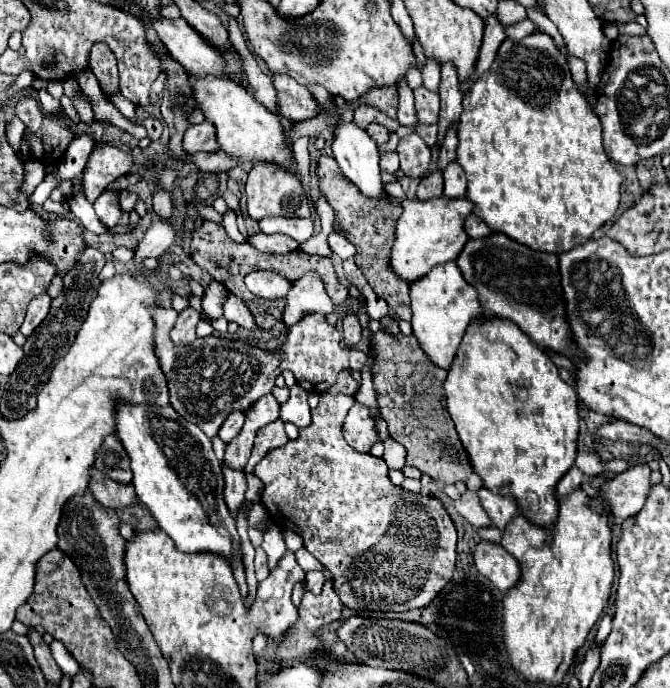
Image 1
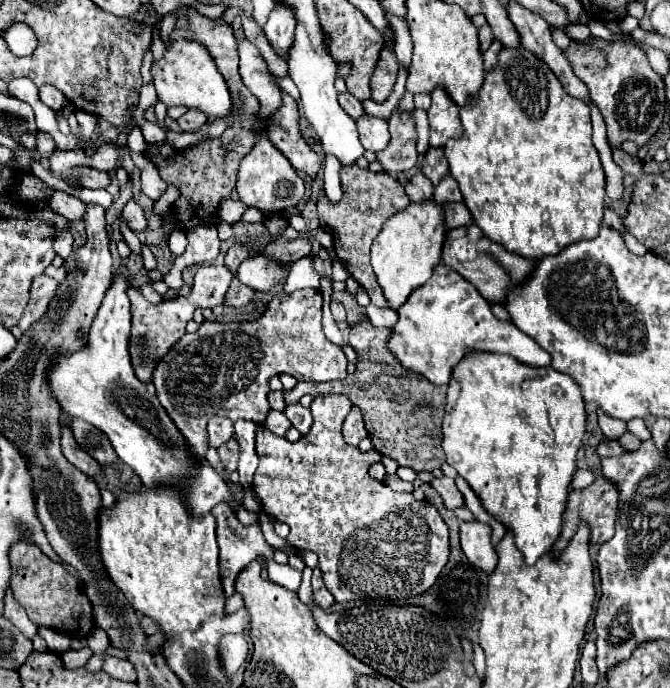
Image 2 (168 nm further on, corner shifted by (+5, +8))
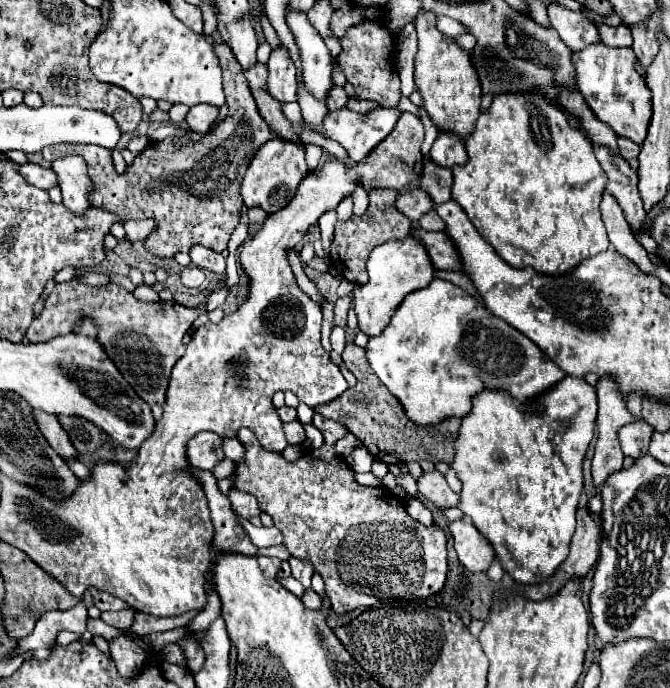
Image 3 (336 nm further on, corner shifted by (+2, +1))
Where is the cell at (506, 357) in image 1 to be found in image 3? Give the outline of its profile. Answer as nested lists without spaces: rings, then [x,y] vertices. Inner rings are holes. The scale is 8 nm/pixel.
[[[566,376],[564,380],[560,380],[550,390],[546,390],[546,392],[542,392],[536,398],[530,398],[526,402],[514,400],[514,396],[510,396],[506,390],[484,390],[484,392],[478,392],[478,396],[474,396],[474,400],[472,400],[472,412],[468,412],[462,418],[460,432],[458,432],[458,438],[454,442],[454,460],[450,464],[450,468],[456,472],[456,476],[462,482],[458,508],[466,516],[470,516],[474,526],[490,540],[490,544],[494,548],[494,554],[502,562],[504,570],[520,584],[538,584],[538,582],[542,582],[568,556],[568,546],[570,546],[572,534],[576,530],[576,518],[574,516],[576,516],[576,508],[578,508],[578,498],[580,498],[580,492],[582,492],[582,486],[584,486],[584,480],[582,480],[582,460],[584,460],[588,444],[590,444],[590,440],[594,436],[596,410],[598,410],[596,390],[590,384],[586,384],[584,378],[570,378],[570,376]]]

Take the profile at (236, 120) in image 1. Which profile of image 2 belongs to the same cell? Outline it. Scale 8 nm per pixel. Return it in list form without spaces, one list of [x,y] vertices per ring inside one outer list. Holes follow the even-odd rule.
[[[175,27],[167,35],[167,39],[169,43],[165,47],[163,57],[159,61],[153,61],[151,65],[151,77],[153,77],[153,85],[157,89],[159,99],[167,107],[183,105],[189,109],[201,109],[205,115],[215,115],[215,117],[227,115],[231,109],[231,97],[207,49],[203,49],[197,37],[189,29],[183,29],[183,27]]]

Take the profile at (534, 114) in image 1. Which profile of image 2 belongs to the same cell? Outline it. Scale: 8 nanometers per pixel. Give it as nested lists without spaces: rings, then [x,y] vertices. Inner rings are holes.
[[[503,49],[499,53],[499,63],[497,67],[485,75],[485,83],[479,89],[477,97],[471,99],[461,111],[461,125],[463,125],[463,135],[461,139],[455,141],[447,141],[445,149],[445,157],[449,161],[449,173],[451,177],[459,183],[459,189],[463,193],[463,203],[467,205],[467,209],[471,211],[471,217],[475,221],[475,225],[495,243],[503,245],[509,253],[517,253],[521,257],[527,259],[541,259],[545,255],[557,255],[561,253],[567,245],[577,243],[581,239],[593,239],[599,235],[599,225],[603,221],[603,207],[605,207],[605,173],[597,155],[597,149],[591,141],[591,115],[589,115],[589,107],[567,95],[565,89],[559,85],[559,81],[555,81],[551,69],[547,69],[547,65],[543,65],[543,61],[539,61],[535,55],[531,55],[527,49]]]

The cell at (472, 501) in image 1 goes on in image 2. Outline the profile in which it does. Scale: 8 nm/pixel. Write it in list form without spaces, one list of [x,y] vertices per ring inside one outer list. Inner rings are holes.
[[[439,477],[439,479],[433,479],[429,485],[441,495],[441,499],[443,499],[443,503],[445,503],[447,509],[455,509],[455,507],[463,505],[463,495],[457,491],[453,479]]]

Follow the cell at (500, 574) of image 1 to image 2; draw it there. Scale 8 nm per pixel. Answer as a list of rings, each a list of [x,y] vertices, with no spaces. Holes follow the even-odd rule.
[[[461,521],[459,541],[465,557],[485,573],[491,573],[497,565],[497,555],[491,545],[491,527],[481,521]]]

